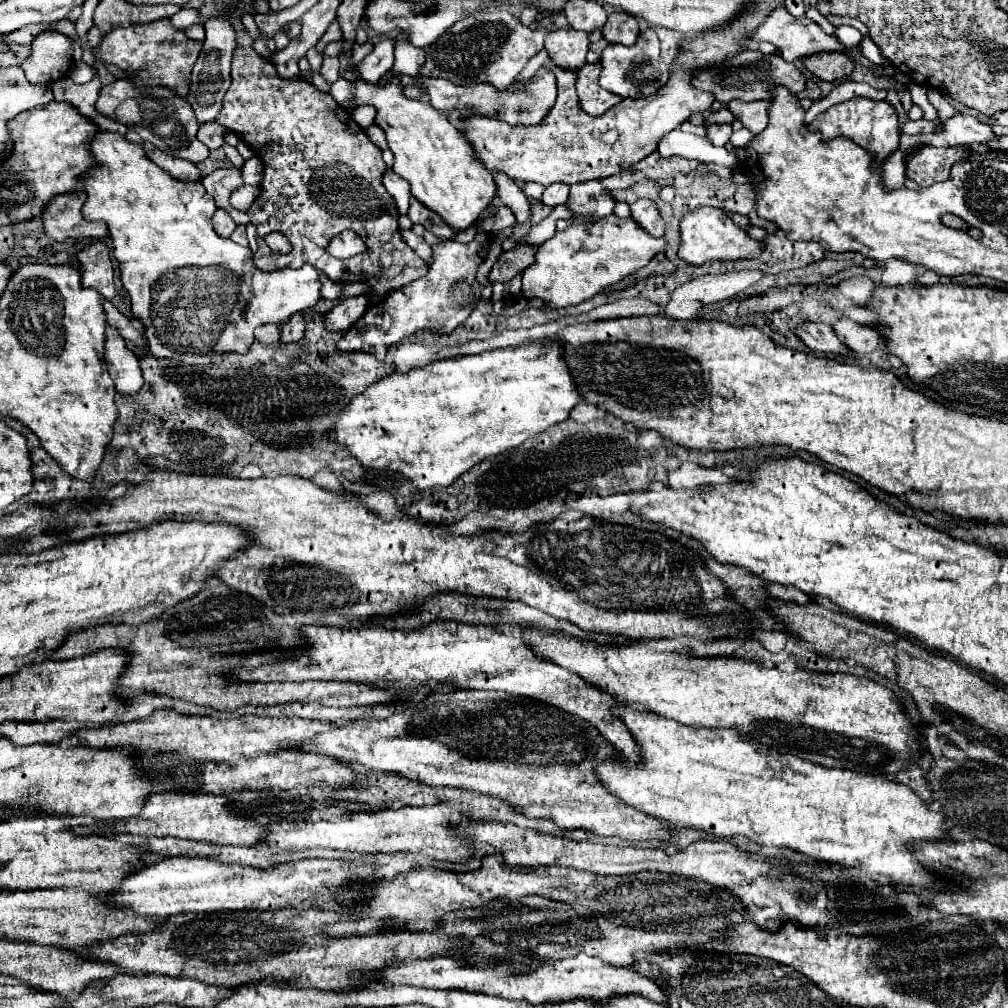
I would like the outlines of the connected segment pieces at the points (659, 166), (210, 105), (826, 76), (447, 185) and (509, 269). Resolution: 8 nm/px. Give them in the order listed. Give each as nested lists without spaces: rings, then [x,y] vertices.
[[[653,151],[649,157],[645,157],[643,161],[639,161],[633,169],[635,171],[643,171],[651,179],[665,179],[665,177],[673,177],[677,173],[693,171],[697,163],[699,161],[687,161],[683,157],[665,159],[665,157],[659,155],[659,151]]]
[[[223,13],[219,17],[213,17],[205,21],[205,43],[203,51],[199,53],[199,59],[195,61],[193,73],[191,73],[191,89],[189,89],[189,105],[195,111],[195,117],[199,123],[213,121],[221,109],[223,95],[231,85],[231,55],[233,49],[237,47],[235,43],[235,29],[231,25],[231,13]]]
[[[817,53],[803,59],[805,67],[823,81],[847,79],[853,71],[853,59],[847,53]]]
[[[391,71],[385,85],[381,85],[381,81],[367,83],[361,77],[355,81],[337,79],[329,95],[343,107],[355,103],[377,109],[375,125],[385,131],[387,145],[395,155],[393,171],[409,181],[415,199],[439,213],[451,227],[465,231],[489,207],[495,197],[493,175],[473,157],[473,147],[467,137],[449,123],[445,113],[433,109],[429,103],[405,97],[401,73]]]
[[[529,243],[517,245],[509,251],[503,251],[489,273],[489,281],[491,283],[497,283],[497,281],[507,283],[509,279],[513,279],[517,273],[525,271],[533,263],[535,253],[537,253],[537,247],[529,245]]]

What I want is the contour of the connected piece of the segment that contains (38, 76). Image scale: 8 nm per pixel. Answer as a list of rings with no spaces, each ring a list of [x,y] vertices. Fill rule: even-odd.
[[[43,31],[31,41],[31,55],[23,61],[21,69],[25,71],[31,83],[53,83],[57,77],[63,77],[73,63],[73,43],[59,31]]]

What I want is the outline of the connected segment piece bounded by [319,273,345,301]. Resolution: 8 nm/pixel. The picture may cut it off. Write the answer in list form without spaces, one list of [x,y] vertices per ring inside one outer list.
[[[319,273],[319,279],[321,279],[321,283],[323,283],[323,289],[321,289],[323,299],[339,301],[339,297],[341,297],[341,293],[343,293],[343,287],[345,287],[345,285],[337,285],[337,281],[329,281],[323,273]]]

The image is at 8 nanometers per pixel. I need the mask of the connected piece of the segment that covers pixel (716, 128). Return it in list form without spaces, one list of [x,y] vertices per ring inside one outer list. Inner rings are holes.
[[[713,123],[707,127],[707,139],[713,145],[725,145],[729,141],[729,137],[731,137],[731,125],[727,125],[727,123],[723,123],[723,125]]]

